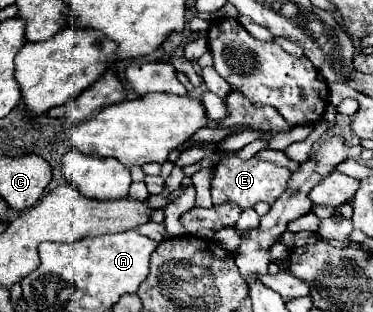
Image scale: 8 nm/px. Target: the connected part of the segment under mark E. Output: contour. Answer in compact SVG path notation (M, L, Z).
M225 156L219 166L213 170L213 184L211 184L211 194L213 194L213 204L223 204L223 202L237 202L241 208L253 208L259 200L273 204L287 188L291 172L287 168L279 168L271 162L265 160L239 160L237 156Z

